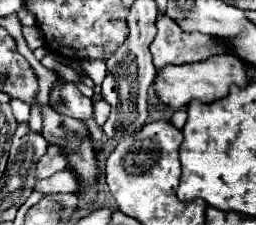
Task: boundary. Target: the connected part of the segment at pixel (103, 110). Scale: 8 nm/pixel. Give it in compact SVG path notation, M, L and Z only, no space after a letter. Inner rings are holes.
M102 99L96 101L94 103L94 119L96 119L96 123L104 125L108 115L110 115L110 105L106 105L106 101L102 101Z

